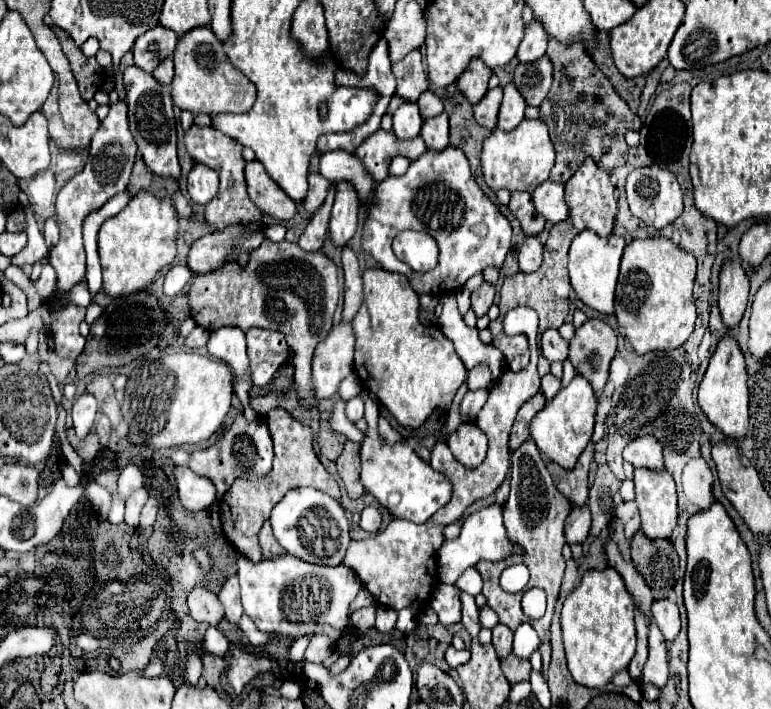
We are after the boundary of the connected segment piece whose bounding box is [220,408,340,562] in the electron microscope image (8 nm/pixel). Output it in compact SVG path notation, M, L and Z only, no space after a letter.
M274 408L266 414L266 424L274 440L274 466L268 476L264 478L238 478L232 488L222 496L220 500L220 514L224 524L226 538L250 560L262 560L260 544L258 544L258 532L264 524L264 520L270 516L276 502L282 500L282 496L300 486L312 486L316 490L322 490L330 494L336 502L340 502L340 490L336 480L328 474L328 470L318 460L312 440L314 432L308 424L296 420L288 410Z

